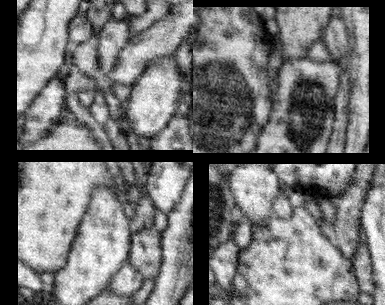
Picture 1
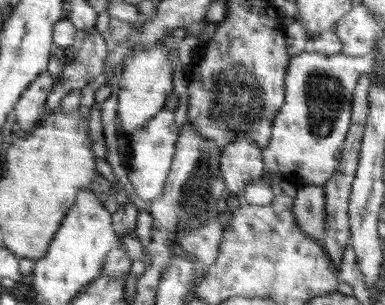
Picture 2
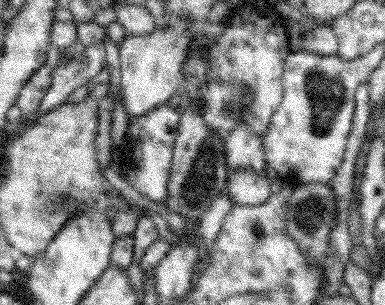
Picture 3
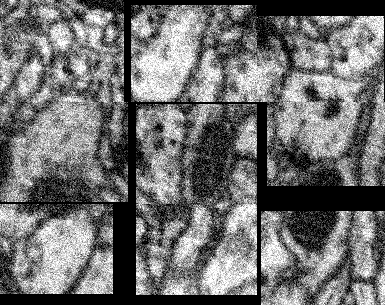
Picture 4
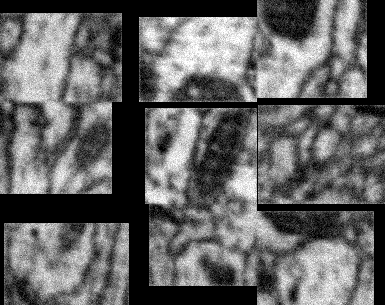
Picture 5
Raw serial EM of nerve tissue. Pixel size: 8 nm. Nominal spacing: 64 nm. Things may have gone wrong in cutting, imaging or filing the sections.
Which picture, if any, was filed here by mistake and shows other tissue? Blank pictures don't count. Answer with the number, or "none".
none

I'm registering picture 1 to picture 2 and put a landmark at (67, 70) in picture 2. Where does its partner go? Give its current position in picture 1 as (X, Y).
(83, 67)

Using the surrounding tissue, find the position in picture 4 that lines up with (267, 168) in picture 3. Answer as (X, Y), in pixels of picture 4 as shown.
(277, 150)

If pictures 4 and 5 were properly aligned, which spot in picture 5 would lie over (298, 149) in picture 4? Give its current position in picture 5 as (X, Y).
(29, 286)

